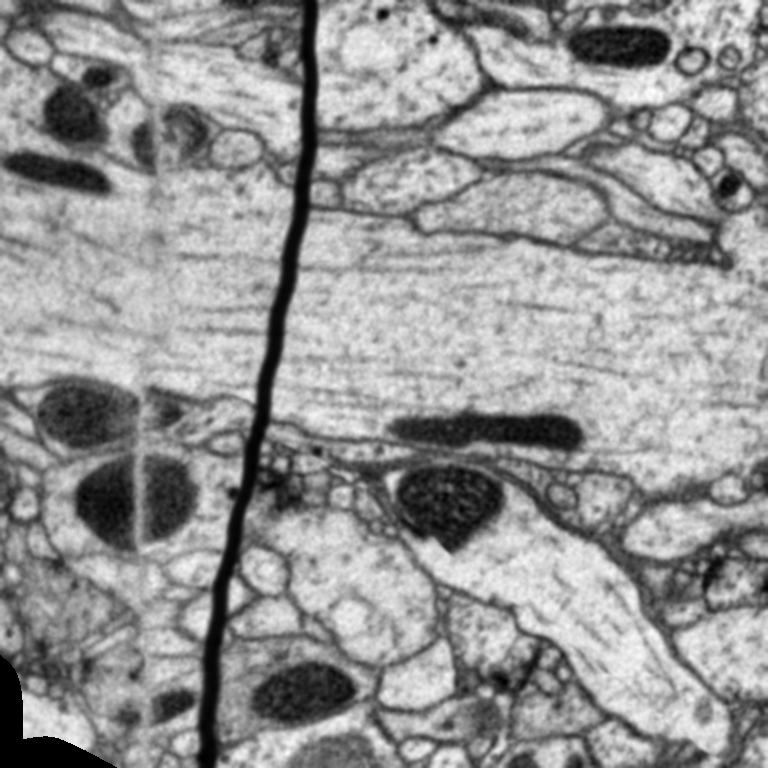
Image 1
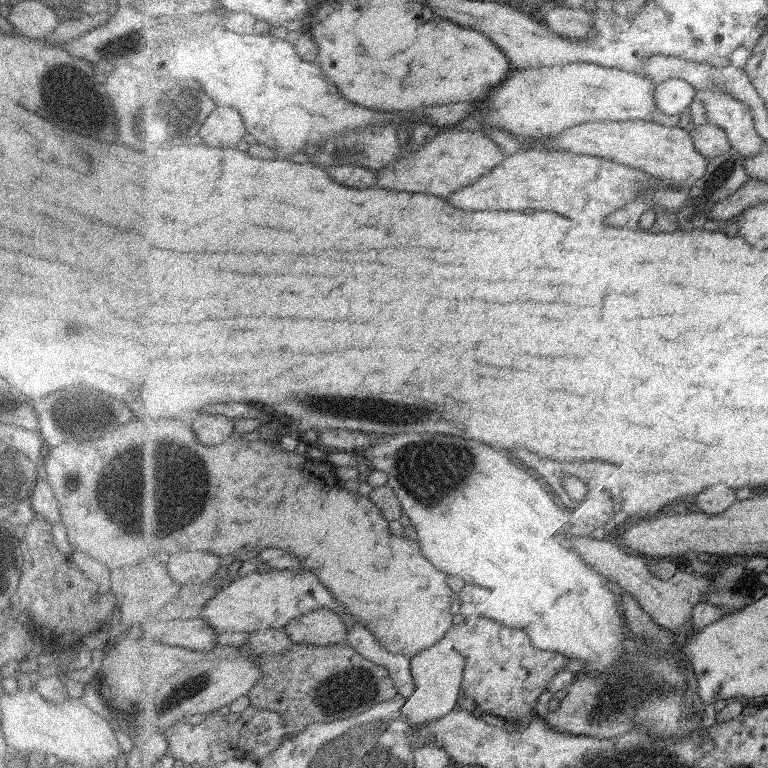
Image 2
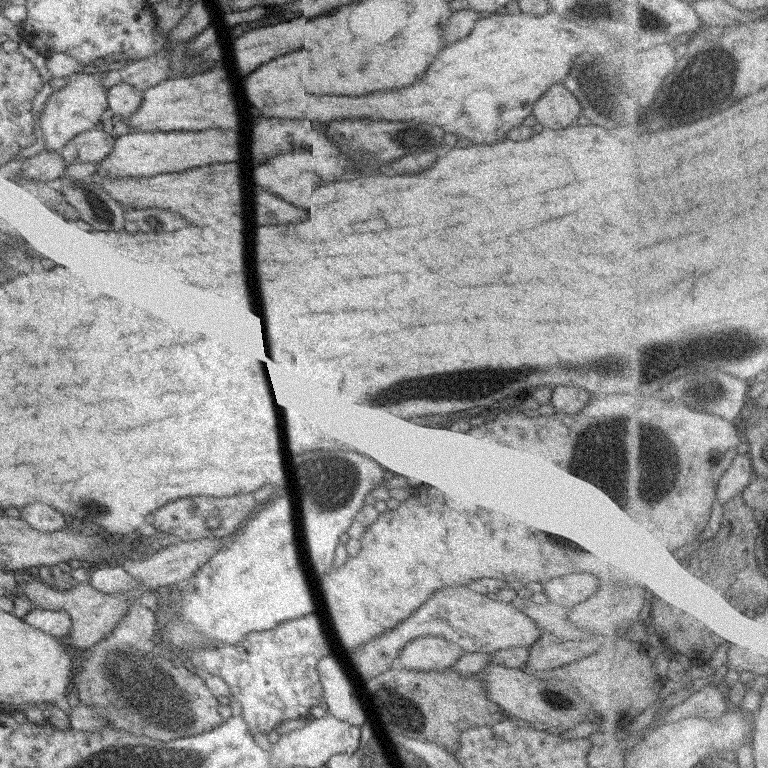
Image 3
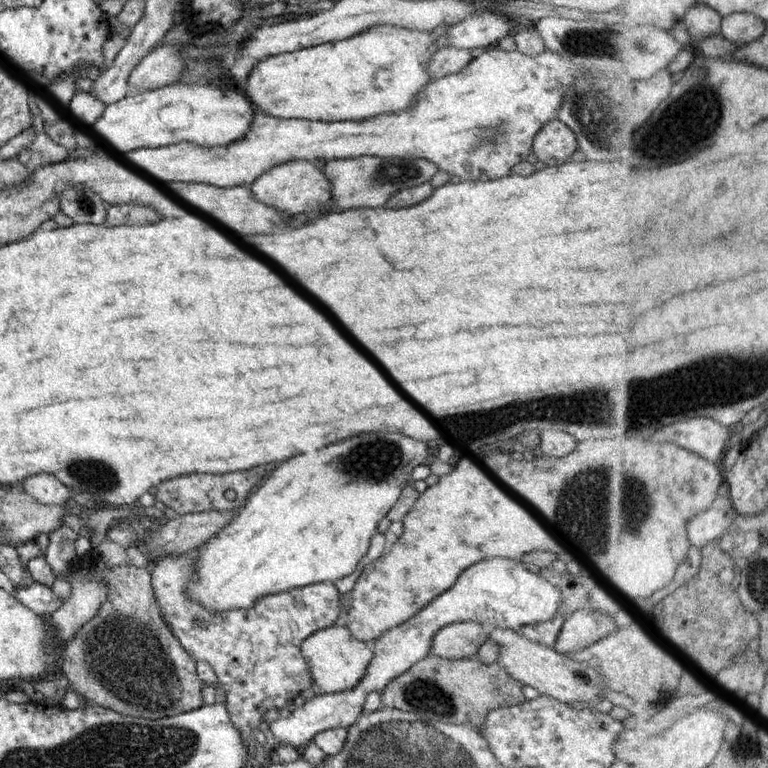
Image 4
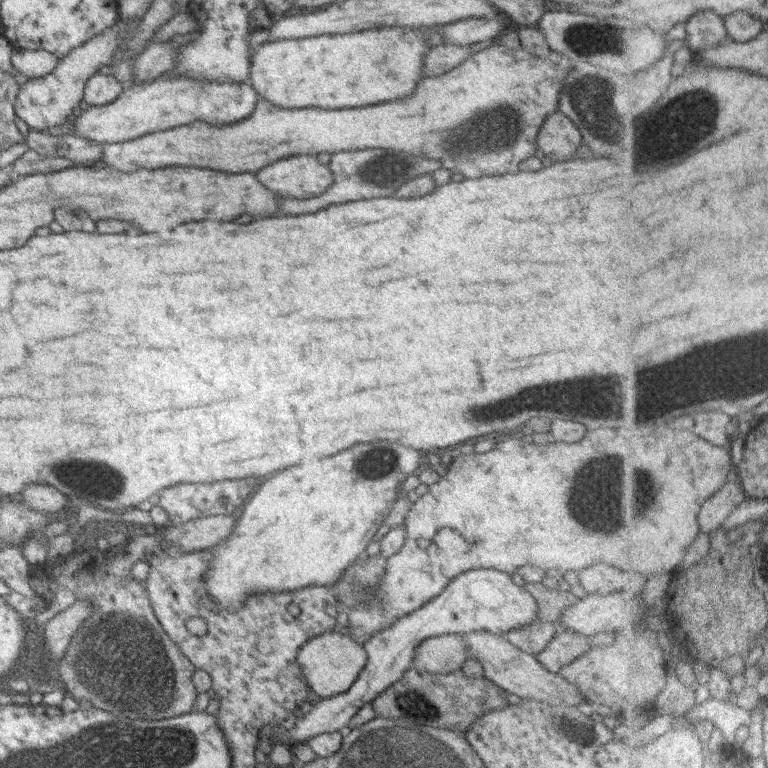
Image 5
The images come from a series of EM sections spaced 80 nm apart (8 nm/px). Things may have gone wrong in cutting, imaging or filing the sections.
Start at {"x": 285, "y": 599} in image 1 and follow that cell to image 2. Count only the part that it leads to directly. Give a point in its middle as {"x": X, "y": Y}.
{"x": 324, "y": 628}

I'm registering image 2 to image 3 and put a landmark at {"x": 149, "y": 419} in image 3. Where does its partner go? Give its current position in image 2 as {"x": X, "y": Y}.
{"x": 633, "y": 382}

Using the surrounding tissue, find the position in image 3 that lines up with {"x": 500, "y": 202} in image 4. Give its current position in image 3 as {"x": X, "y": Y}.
{"x": 505, "y": 168}

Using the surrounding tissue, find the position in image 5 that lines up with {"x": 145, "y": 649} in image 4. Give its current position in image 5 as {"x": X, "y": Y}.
{"x": 142, "y": 653}

